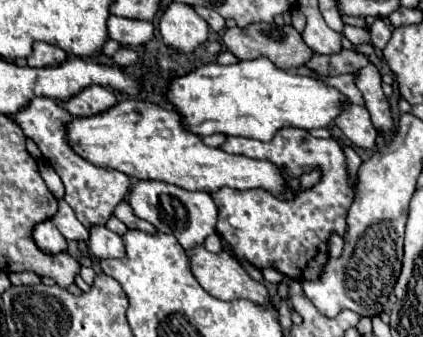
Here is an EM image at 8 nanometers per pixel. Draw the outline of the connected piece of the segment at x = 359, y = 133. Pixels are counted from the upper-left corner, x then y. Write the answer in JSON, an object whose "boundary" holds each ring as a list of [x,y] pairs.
{"boundary":[[[349,106],[341,112],[341,116],[335,120],[335,124],[341,128],[341,132],[359,148],[369,150],[375,146],[377,130],[371,124],[369,112],[365,106]]]}

